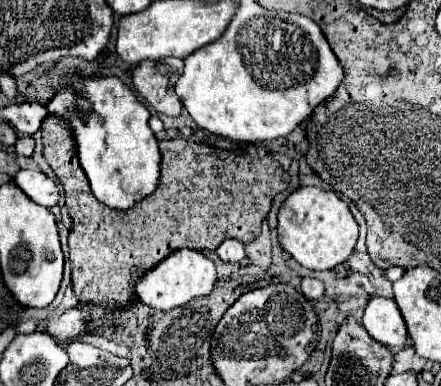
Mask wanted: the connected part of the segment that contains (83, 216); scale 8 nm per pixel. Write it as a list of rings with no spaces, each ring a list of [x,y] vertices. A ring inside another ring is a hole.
[[[46,116],[42,122],[42,144],[44,158],[52,166],[64,188],[64,200],[68,214],[72,216],[72,226],[68,234],[70,262],[162,262],[172,252],[180,248],[190,250],[216,250],[224,240],[236,238],[242,244],[250,244],[260,236],[262,220],[268,216],[272,200],[278,192],[288,188],[290,176],[278,164],[270,150],[254,144],[240,144],[238,150],[222,150],[208,144],[196,144],[182,138],[172,138],[160,142],[162,152],[162,180],[160,186],[148,200],[136,204],[128,212],[118,212],[102,202],[90,190],[88,178],[78,162],[76,140],[70,126],[60,116]]]

